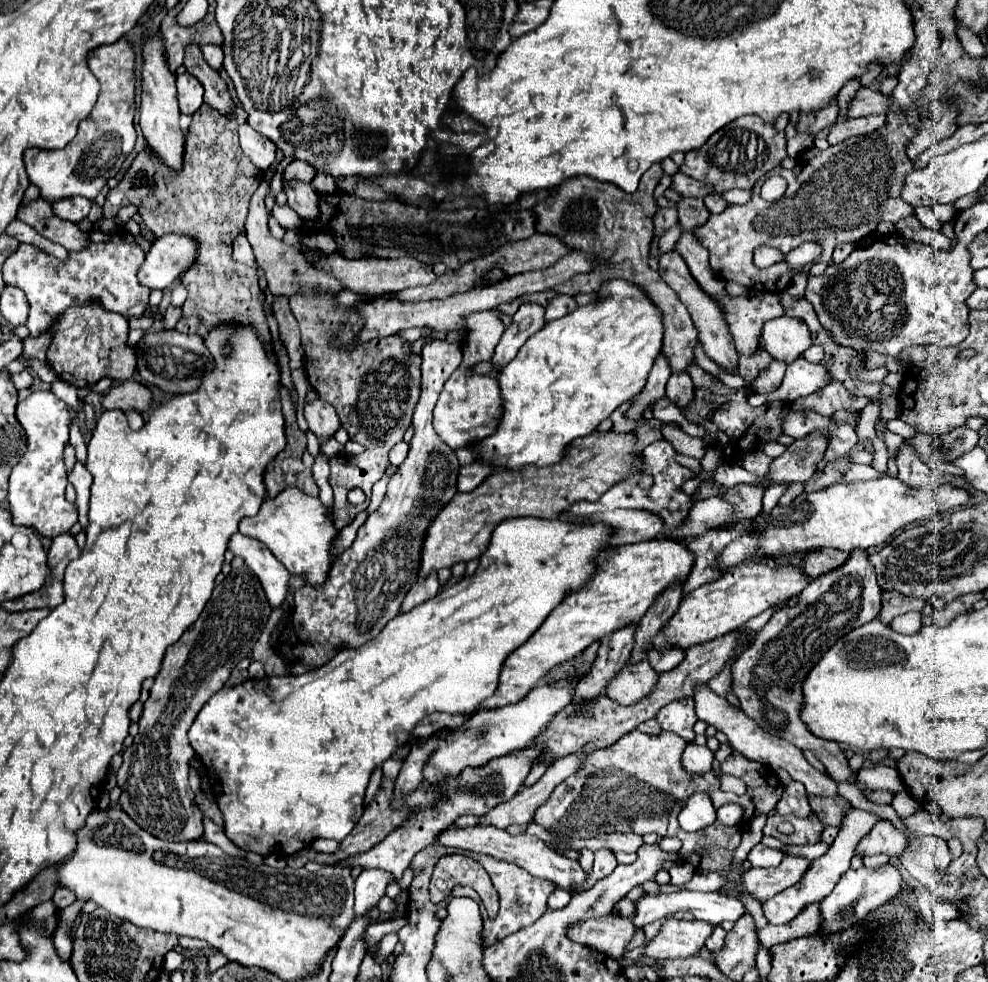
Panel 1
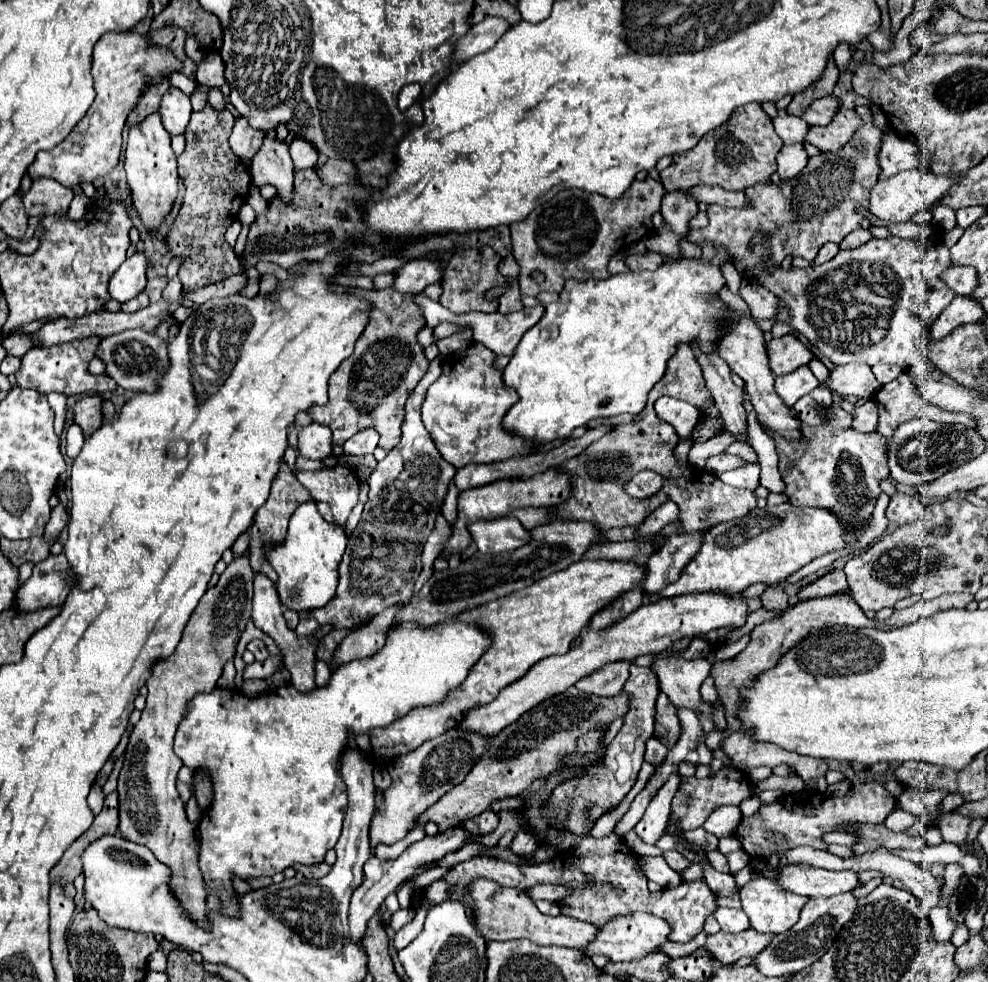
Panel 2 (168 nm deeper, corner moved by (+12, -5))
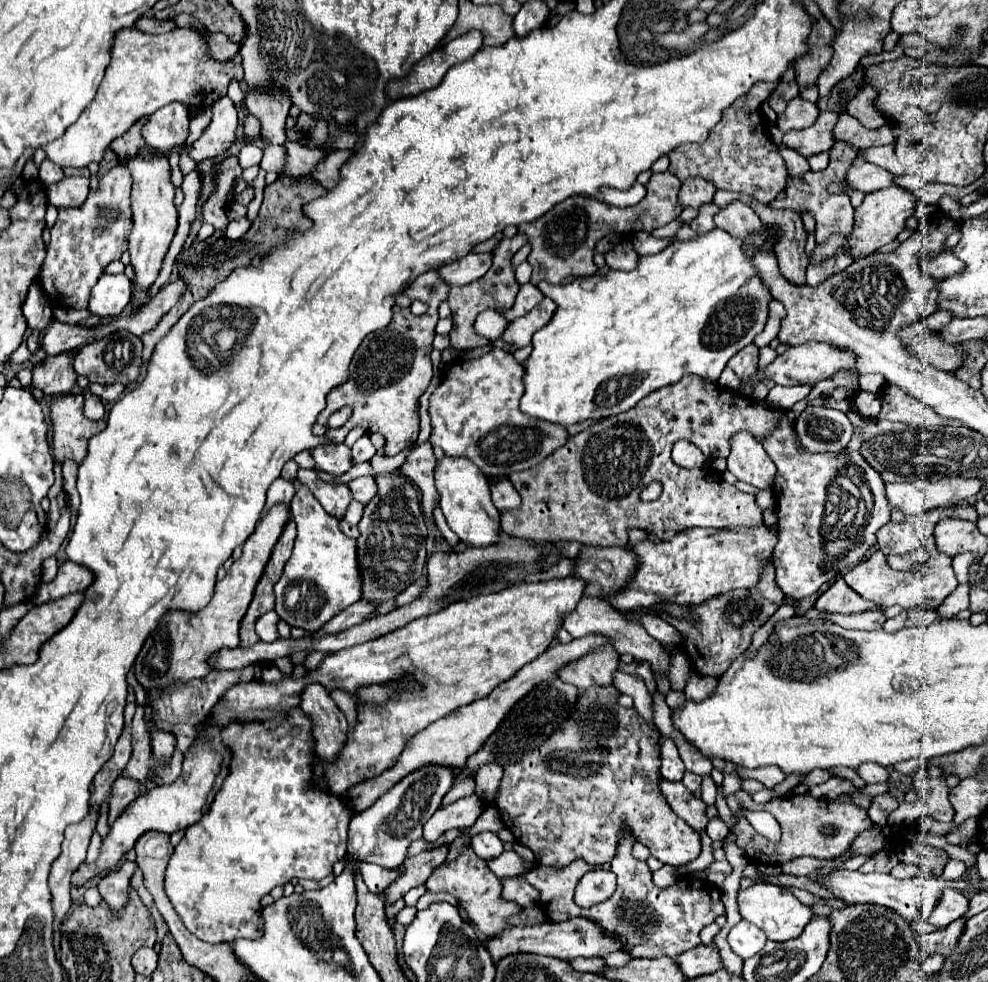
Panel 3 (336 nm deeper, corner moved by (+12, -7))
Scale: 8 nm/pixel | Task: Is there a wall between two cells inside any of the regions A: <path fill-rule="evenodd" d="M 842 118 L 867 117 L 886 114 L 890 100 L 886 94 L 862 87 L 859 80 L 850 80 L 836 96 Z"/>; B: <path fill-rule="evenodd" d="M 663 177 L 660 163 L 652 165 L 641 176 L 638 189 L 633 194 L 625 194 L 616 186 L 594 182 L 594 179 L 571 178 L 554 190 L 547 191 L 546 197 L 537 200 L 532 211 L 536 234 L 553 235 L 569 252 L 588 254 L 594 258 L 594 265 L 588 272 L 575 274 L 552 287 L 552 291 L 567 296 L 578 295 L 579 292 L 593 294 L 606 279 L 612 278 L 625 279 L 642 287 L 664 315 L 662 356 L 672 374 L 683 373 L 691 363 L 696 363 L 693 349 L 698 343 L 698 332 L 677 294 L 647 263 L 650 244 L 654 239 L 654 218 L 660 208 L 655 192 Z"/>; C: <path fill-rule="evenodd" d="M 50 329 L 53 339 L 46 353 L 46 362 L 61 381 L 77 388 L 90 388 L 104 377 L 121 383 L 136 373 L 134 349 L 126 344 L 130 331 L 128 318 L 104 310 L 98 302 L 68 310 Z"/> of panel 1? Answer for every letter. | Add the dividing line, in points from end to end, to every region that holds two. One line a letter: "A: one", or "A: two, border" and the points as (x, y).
A: two, border (861, 85), (846, 107), (846, 117)
B: one
C: one

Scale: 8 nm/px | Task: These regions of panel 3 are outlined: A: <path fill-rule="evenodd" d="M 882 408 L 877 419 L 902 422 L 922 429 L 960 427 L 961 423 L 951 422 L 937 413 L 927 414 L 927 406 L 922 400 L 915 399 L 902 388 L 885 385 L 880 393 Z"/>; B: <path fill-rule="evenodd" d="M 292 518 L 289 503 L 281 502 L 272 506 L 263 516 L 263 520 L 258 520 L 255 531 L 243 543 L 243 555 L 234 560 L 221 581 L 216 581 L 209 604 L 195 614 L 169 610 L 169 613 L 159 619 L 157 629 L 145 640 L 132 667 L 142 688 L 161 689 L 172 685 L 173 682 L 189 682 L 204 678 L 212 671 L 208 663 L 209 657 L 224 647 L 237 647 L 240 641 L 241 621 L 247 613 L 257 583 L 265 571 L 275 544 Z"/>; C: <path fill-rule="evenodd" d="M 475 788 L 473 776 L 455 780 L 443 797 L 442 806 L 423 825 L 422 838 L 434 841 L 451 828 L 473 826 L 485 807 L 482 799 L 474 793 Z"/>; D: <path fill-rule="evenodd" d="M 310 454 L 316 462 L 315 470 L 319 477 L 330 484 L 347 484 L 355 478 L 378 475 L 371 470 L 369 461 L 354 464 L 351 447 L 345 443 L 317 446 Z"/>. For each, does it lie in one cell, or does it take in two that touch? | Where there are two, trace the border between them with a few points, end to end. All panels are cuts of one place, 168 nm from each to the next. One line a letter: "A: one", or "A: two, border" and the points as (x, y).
A: one
B: one
C: two, border (474, 793), (459, 797), (450, 803), (442, 805)
D: two, border (354, 464), (345, 473), (337, 477), (321, 469), (316, 469)

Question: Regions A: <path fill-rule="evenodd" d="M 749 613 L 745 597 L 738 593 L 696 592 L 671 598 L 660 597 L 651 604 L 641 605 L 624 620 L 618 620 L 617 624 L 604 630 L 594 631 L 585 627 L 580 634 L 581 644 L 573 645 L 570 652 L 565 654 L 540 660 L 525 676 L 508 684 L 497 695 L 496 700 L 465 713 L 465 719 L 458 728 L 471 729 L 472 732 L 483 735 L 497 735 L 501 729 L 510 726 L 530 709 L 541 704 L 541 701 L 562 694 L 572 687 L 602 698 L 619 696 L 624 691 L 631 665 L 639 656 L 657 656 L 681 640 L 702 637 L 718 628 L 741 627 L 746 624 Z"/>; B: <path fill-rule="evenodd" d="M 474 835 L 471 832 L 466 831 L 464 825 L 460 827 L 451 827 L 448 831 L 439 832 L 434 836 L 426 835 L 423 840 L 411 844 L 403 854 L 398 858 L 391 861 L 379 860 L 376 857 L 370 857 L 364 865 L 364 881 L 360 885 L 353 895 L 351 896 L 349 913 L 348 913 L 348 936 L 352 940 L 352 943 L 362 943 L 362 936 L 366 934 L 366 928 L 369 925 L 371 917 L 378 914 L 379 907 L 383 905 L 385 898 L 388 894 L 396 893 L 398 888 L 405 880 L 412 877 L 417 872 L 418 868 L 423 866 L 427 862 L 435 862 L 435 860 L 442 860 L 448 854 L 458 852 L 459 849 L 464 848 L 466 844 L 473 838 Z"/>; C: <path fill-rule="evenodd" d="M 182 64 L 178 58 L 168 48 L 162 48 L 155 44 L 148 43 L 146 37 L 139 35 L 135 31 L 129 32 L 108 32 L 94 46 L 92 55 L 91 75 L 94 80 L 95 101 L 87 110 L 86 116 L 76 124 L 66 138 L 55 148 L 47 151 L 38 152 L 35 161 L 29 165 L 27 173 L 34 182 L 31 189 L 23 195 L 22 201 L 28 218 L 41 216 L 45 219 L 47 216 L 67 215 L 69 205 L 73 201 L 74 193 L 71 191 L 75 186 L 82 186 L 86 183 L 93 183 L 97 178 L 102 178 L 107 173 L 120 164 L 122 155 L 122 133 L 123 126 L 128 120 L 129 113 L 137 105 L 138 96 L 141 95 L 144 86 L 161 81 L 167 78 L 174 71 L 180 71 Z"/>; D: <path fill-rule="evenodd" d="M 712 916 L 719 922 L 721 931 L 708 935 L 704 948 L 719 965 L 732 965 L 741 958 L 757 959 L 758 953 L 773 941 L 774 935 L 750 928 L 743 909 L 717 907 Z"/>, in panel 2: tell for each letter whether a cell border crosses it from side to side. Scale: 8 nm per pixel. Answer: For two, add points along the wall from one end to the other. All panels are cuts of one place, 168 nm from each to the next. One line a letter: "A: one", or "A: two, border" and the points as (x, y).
A: two, border (631, 663), (624, 659), (607, 663), (580, 679), (575, 686)
B: one
C: two, border (34, 180), (39, 177), (51, 177), (70, 190)
D: two, border (749, 927), (736, 932), (721, 931)

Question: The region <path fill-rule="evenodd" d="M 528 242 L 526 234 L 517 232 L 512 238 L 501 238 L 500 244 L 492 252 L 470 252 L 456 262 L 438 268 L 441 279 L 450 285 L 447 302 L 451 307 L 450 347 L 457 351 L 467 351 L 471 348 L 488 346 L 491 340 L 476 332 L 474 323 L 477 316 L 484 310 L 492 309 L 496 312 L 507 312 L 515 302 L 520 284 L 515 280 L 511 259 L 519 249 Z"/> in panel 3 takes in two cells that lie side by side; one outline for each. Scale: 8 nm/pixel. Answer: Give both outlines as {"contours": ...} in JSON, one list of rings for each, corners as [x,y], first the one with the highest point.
{"contours":[[[[517,232],[512,238],[501,238],[500,244],[494,248],[493,264],[490,270],[486,272],[481,278],[465,284],[465,286],[450,287],[447,302],[451,307],[451,329],[448,335],[450,336],[450,347],[457,351],[467,351],[471,348],[488,346],[491,340],[479,335],[476,332],[474,323],[477,316],[484,310],[492,309],[496,312],[507,312],[515,302],[516,296],[519,293],[520,284],[515,280],[515,273],[513,266],[511,266],[511,259],[519,249],[528,242],[526,234]]],[[[470,252],[456,262],[438,268],[441,279],[445,279],[450,287],[465,286],[483,276],[493,264],[493,253]]]]}

